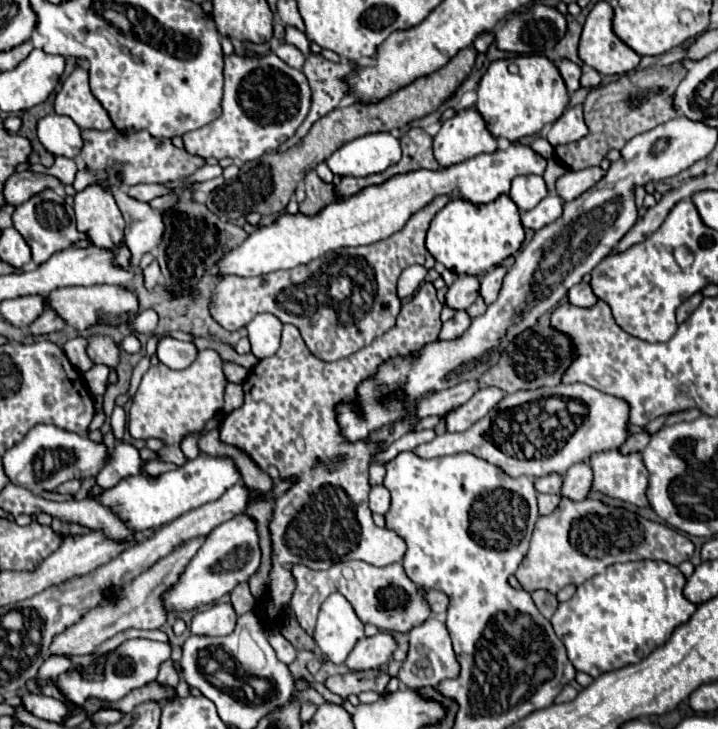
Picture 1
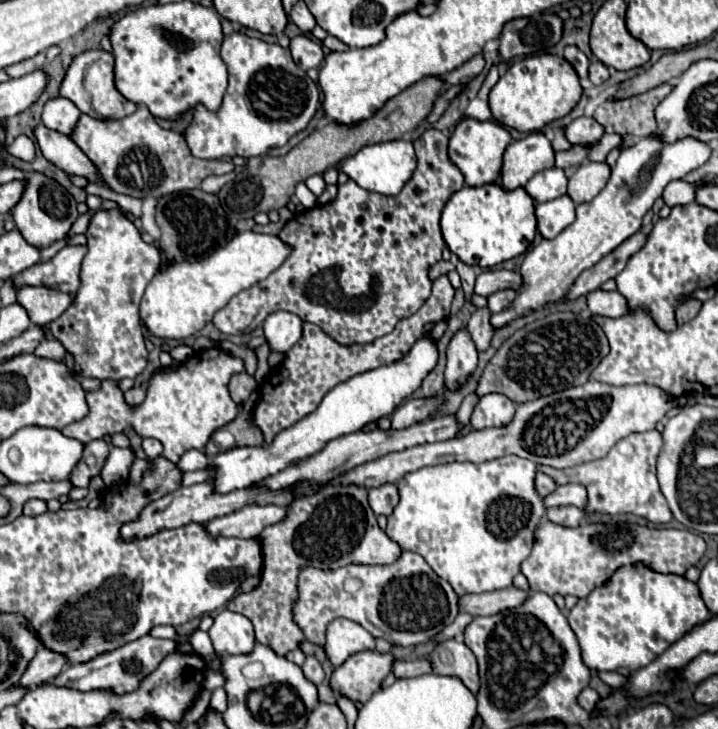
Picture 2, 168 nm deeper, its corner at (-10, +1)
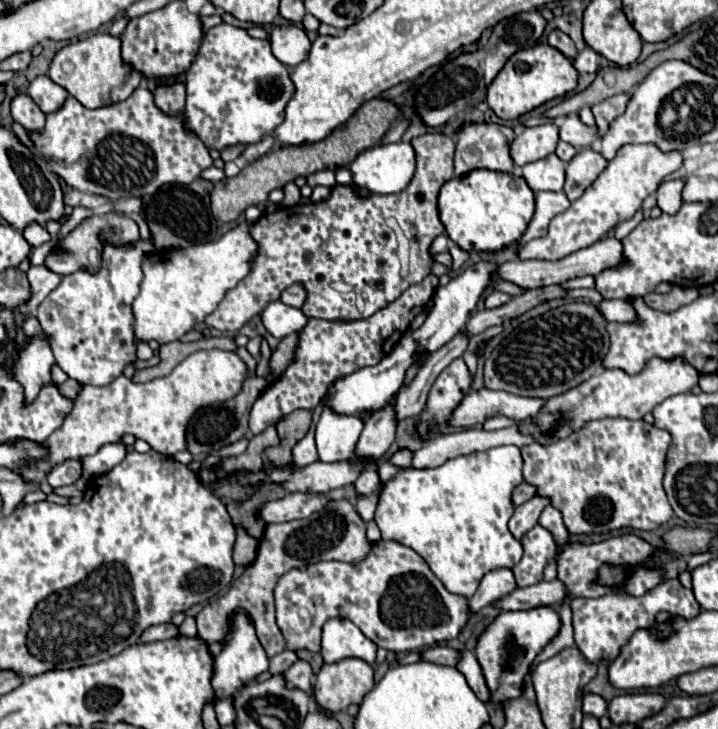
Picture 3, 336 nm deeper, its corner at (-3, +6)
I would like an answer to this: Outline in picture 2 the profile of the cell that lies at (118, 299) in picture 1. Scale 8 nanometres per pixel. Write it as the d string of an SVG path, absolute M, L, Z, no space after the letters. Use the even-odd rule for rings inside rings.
M20 285L16 303L22 305L28 313L31 321L38 325L48 325L56 317L68 309L74 295L48 289L48 287L32 287L32 285Z

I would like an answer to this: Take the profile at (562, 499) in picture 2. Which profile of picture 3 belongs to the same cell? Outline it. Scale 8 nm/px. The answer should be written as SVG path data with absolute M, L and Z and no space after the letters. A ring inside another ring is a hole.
M537 494L537 496L533 496L529 502L517 506L513 518L509 520L509 530L513 532L513 536L521 538L525 532L529 532L529 530L537 524L539 514L543 512L543 508L545 508L547 504L551 504L551 500Z

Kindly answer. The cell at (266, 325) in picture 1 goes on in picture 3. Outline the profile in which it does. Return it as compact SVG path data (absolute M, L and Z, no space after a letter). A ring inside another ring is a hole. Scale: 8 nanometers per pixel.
M279 300L271 302L263 310L261 320L263 320L263 326L267 328L267 332L273 338L279 338L279 340L289 336L289 334L293 334L293 332L297 332L297 330L301 330L307 324L307 318L299 308L285 306Z

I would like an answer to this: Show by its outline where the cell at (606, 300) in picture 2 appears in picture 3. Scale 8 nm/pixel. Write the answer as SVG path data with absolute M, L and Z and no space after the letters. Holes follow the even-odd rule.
M601 300L597 304L597 308L607 322L635 320L635 312L633 312L633 306L629 304L629 300Z

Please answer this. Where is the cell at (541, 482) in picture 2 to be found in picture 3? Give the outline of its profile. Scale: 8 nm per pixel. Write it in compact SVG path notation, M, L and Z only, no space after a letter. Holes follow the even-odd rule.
M523 480L523 482L515 488L515 492L513 492L513 504L519 506L519 504L531 500L531 498L535 496L535 492L537 492L537 488L535 488L533 484L529 484L529 482Z

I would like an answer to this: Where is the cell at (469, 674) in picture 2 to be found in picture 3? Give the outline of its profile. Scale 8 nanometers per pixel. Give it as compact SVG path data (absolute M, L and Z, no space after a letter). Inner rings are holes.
M461 650L461 652L459 652L457 670L465 676L469 688L475 692L475 696L477 696L481 702L487 702L487 700L489 700L489 690L487 690L485 678L483 678L481 666L479 666L479 662L477 662L477 658L475 658L475 654L473 654L471 650Z

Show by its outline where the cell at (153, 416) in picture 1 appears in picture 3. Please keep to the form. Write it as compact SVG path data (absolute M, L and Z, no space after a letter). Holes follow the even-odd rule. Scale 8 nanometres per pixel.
M197 350L187 356L165 378L155 378L145 384L135 384L125 376L119 376L107 386L83 384L71 414L63 426L57 428L45 444L49 444L49 456L33 468L25 468L25 480L41 482L45 472L67 458L83 458L95 454L103 444L119 442L123 434L133 434L145 440L153 450L175 456L175 452L187 448L187 424L197 410L205 406L217 406L231 400L239 390L245 374L245 364L235 352L225 350Z

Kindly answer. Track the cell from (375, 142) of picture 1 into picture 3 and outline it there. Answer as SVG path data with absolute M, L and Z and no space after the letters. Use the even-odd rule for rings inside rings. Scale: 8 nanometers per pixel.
M395 142L395 144L379 144L369 150L363 150L351 164L349 164L353 182L359 188L369 190L371 194L395 194L401 192L413 172L415 172L415 152L409 142Z

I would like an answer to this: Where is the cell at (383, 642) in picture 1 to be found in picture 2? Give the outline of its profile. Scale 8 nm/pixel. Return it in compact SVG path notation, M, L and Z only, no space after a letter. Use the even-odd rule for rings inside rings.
M360 651L334 669L330 689L334 695L364 703L380 689L380 683L392 671L392 665L394 657L390 653L380 655L378 651Z

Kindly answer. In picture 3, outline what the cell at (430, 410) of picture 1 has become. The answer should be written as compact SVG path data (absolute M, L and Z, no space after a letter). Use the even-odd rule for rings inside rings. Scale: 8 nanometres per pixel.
M387 406L373 412L365 422L365 428L361 432L353 456L361 456L367 460L381 460L395 440L395 430L397 430L395 406Z

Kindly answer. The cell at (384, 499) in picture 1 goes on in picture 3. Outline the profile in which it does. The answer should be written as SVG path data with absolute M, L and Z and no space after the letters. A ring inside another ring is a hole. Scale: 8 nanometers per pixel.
M375 468L365 470L355 480L355 490L357 490L357 504L355 504L355 508L357 508L359 516L365 522L373 520L373 514L375 514L375 508L377 508L381 490L383 490L383 482L381 482L377 470Z

